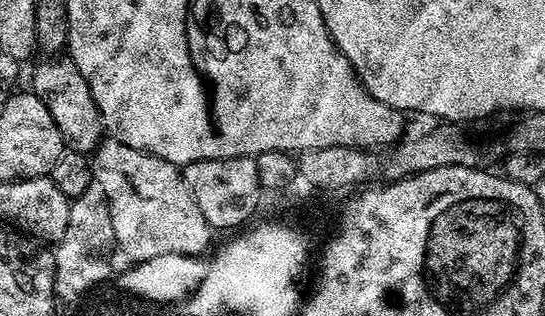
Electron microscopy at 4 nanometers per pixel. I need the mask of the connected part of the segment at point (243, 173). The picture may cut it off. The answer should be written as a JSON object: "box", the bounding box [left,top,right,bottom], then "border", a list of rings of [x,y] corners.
{"box":[182,156,263,229],"border":[[[237,156],[223,160],[197,160],[182,168],[182,177],[200,206],[200,214],[211,229],[234,228],[242,224],[258,208],[258,195],[263,191],[256,174],[253,156]]]}

